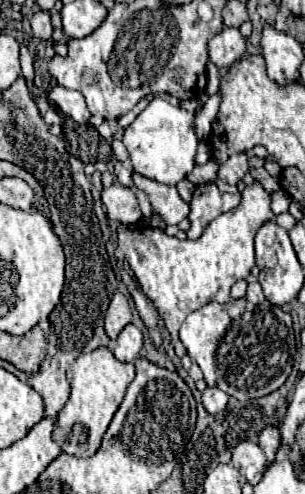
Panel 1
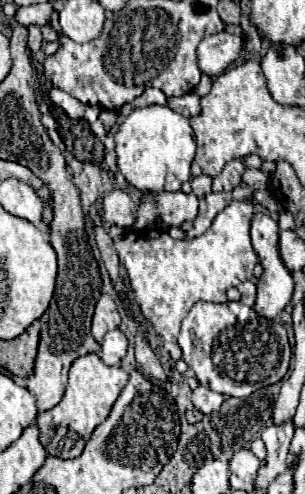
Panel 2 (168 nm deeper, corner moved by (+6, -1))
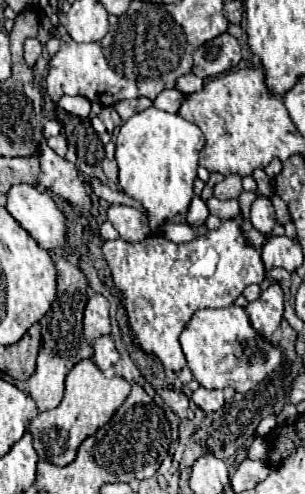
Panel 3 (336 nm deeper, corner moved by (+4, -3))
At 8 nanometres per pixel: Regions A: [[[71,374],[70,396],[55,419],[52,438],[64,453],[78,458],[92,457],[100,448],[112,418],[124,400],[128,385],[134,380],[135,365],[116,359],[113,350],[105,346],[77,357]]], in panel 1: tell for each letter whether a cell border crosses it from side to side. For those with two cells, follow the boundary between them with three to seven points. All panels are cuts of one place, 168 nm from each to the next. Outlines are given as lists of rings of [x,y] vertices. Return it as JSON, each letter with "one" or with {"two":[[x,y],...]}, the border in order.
{"A":"one"}

